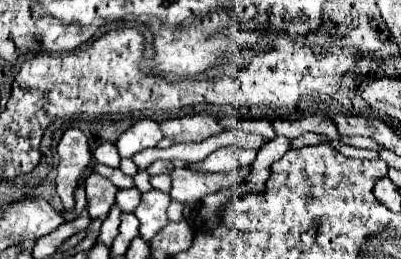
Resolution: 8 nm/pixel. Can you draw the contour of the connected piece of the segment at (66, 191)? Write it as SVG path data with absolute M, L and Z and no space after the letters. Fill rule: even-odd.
M66 129L58 143L58 177L56 191L64 203L64 209L74 209L74 189L78 185L80 173L90 165L92 153L88 147L88 137L80 129Z

